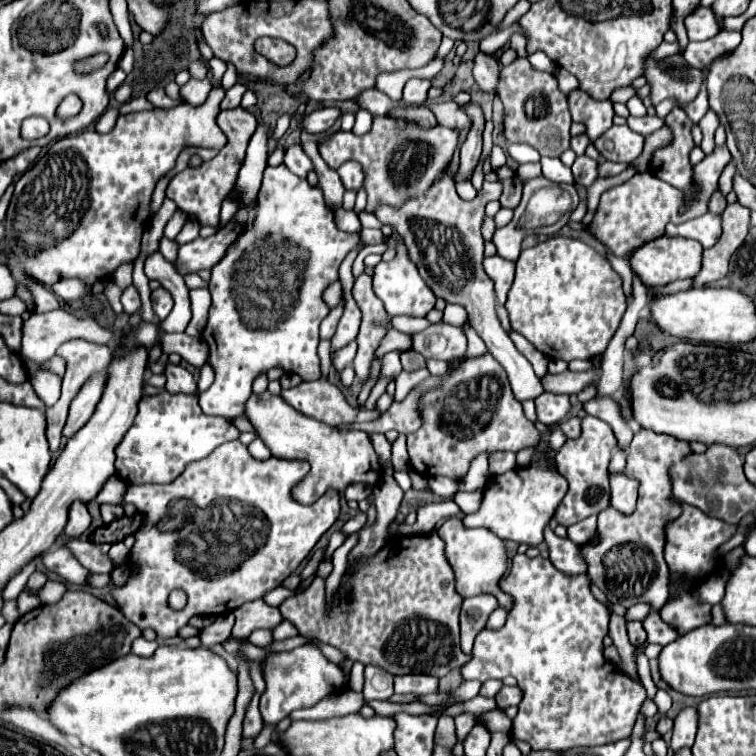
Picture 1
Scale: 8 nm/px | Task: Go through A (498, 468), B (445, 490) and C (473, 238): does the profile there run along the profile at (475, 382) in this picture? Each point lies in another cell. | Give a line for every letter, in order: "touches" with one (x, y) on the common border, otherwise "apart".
A: touches (503, 450)
B: touches (444, 476)
C: touches (506, 376)

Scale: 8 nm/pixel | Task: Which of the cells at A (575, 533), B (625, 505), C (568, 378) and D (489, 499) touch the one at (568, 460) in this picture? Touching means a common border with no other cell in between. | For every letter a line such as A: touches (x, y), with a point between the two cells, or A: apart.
A: touches (581, 521)
B: touches (609, 489)
C: apart
D: touches (565, 480)

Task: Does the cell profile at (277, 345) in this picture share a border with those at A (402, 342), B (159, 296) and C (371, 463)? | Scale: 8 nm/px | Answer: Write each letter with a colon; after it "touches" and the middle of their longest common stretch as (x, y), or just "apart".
A: apart
B: apart
C: touches (244, 403)

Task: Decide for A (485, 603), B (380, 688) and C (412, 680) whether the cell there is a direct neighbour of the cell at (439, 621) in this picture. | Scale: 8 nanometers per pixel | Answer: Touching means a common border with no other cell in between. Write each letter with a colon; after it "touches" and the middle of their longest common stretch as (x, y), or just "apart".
A: touches (459, 627)
B: touches (380, 667)
C: touches (420, 673)

